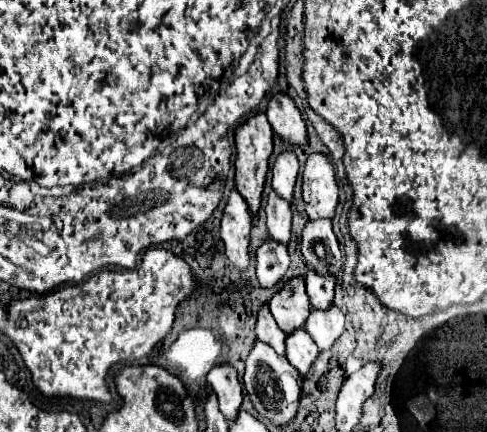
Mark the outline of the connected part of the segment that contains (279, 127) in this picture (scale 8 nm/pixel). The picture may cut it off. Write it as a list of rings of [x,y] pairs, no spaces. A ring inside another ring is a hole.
[[[275,93],[267,105],[267,117],[273,127],[273,133],[289,143],[305,143],[305,121],[287,93]]]

